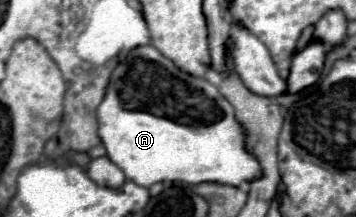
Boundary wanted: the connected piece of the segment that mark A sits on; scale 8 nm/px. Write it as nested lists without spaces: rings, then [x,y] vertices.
[[[142,45],[138,49],[132,49],[124,61],[120,61],[112,75],[110,75],[110,83],[108,83],[108,89],[106,89],[106,95],[102,99],[102,103],[98,105],[96,109],[96,119],[98,119],[98,137],[102,141],[102,145],[106,147],[106,155],[108,159],[118,165],[124,175],[134,181],[136,185],[142,185],[142,187],[150,187],[158,181],[182,181],[182,183],[188,183],[188,185],[196,185],[196,183],[204,183],[204,181],[214,181],[214,183],[224,183],[224,185],[240,185],[242,181],[252,181],[254,177],[260,177],[260,165],[258,161],[254,161],[254,157],[250,157],[250,153],[246,153],[246,143],[244,143],[244,127],[238,125],[236,117],[234,117],[234,109],[232,105],[220,95],[220,91],[208,83],[204,77],[196,77],[196,75],[190,75],[182,69],[178,69],[174,65],[174,61],[170,61],[168,57],[164,57],[158,49],[154,49],[154,45]]]

